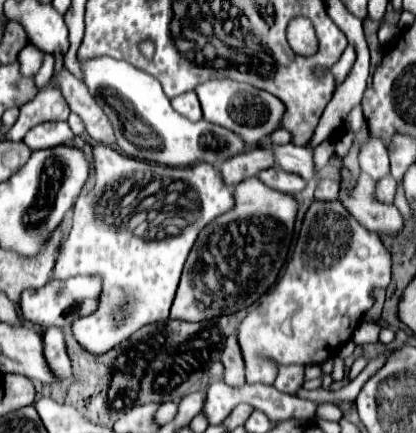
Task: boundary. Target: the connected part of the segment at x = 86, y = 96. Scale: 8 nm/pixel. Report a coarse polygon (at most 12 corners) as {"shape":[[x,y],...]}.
{"shape":[[63,69],[59,81],[71,111],[97,143],[113,147],[111,121],[85,83]]}

